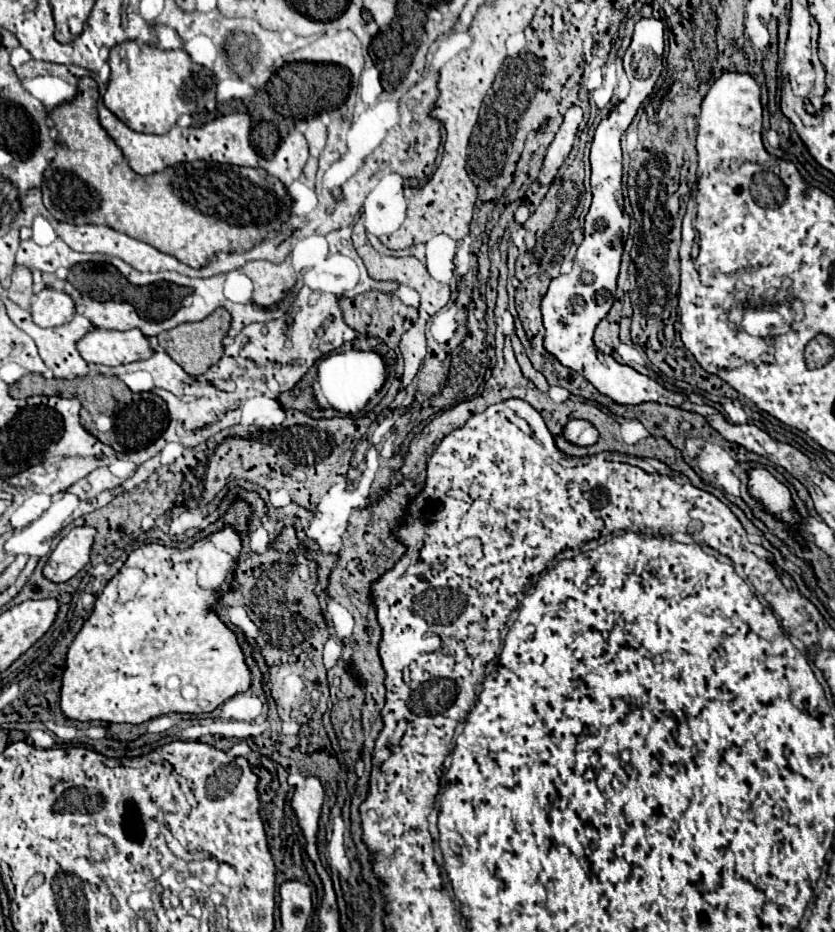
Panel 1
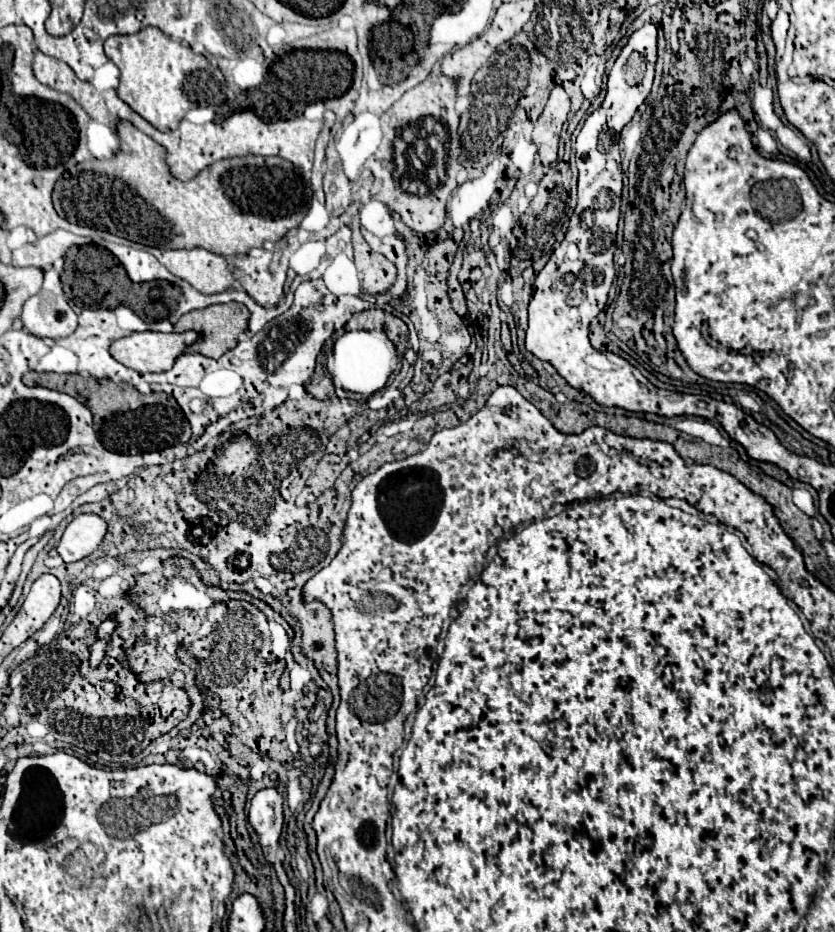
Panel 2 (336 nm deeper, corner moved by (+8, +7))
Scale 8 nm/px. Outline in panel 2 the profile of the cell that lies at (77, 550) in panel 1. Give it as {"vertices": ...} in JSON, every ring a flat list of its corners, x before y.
{"vertices":[[79,514,65,528,57,552,65,562,77,562,87,558,99,548,107,534,107,522,97,514]]}

